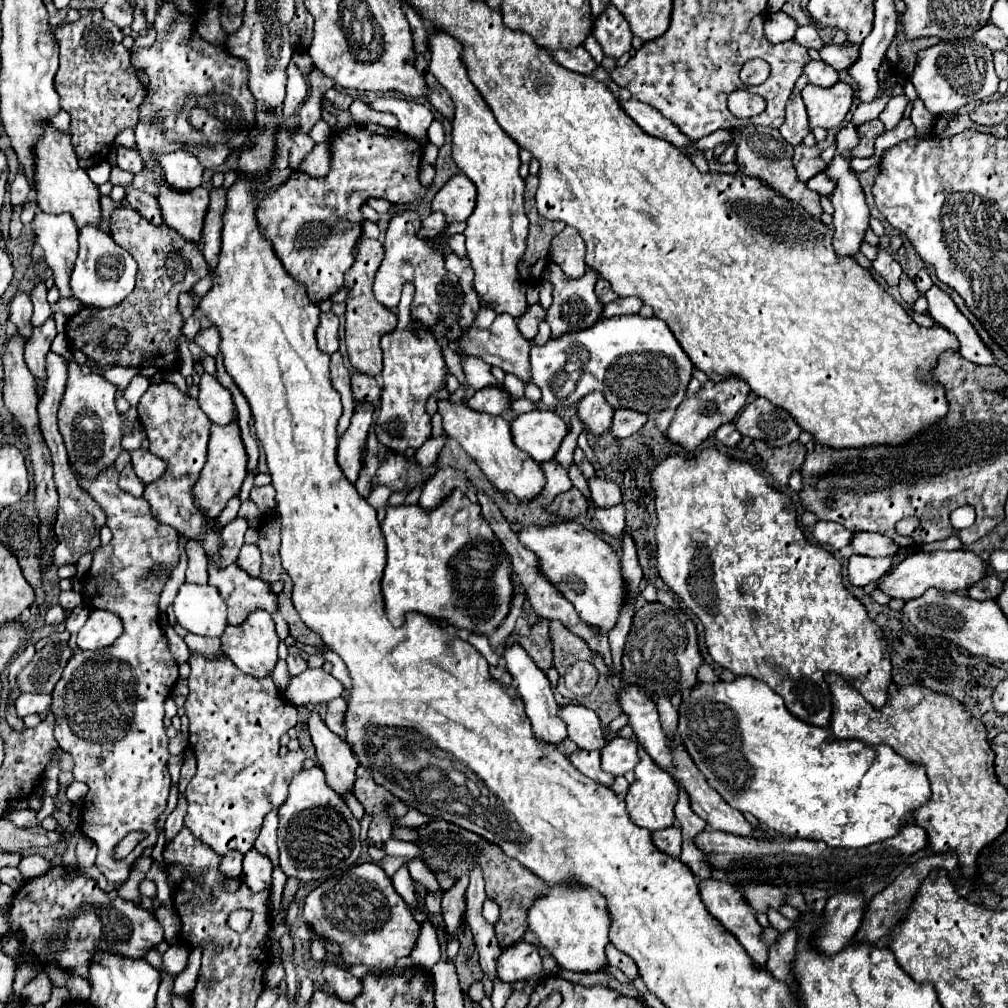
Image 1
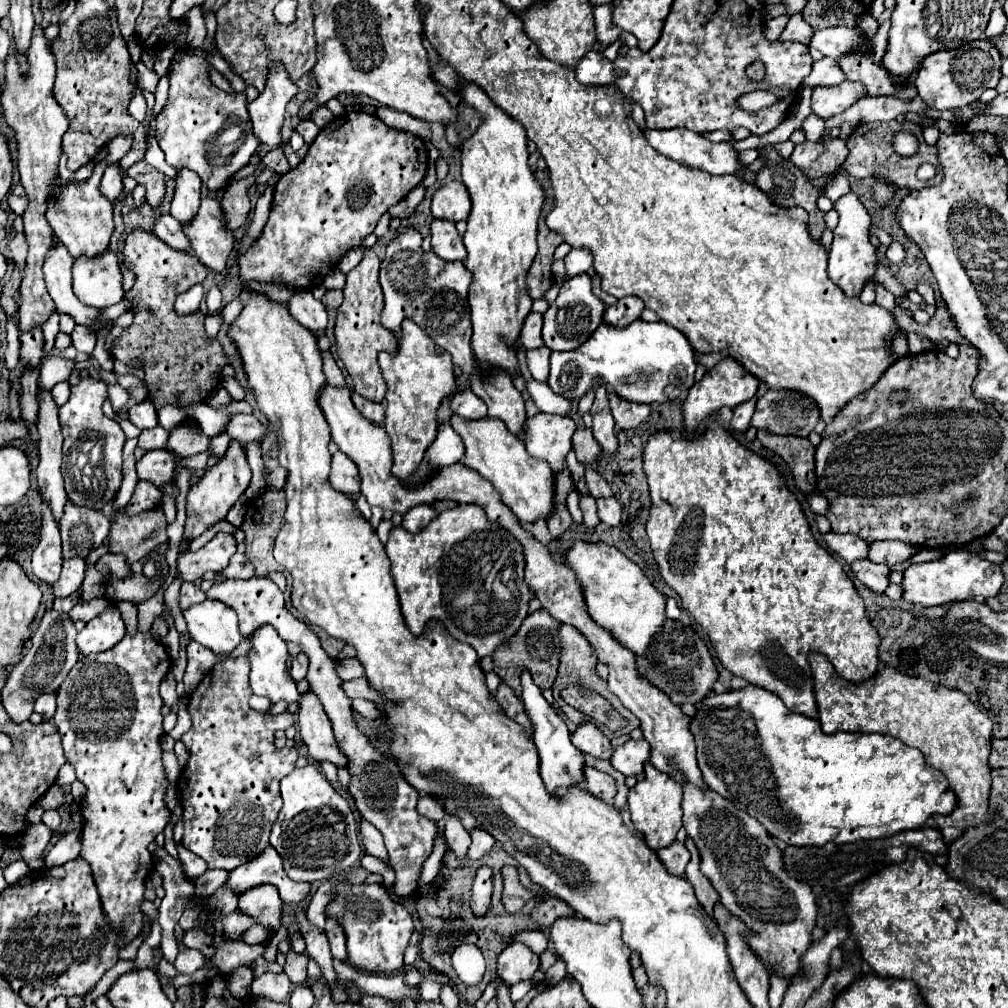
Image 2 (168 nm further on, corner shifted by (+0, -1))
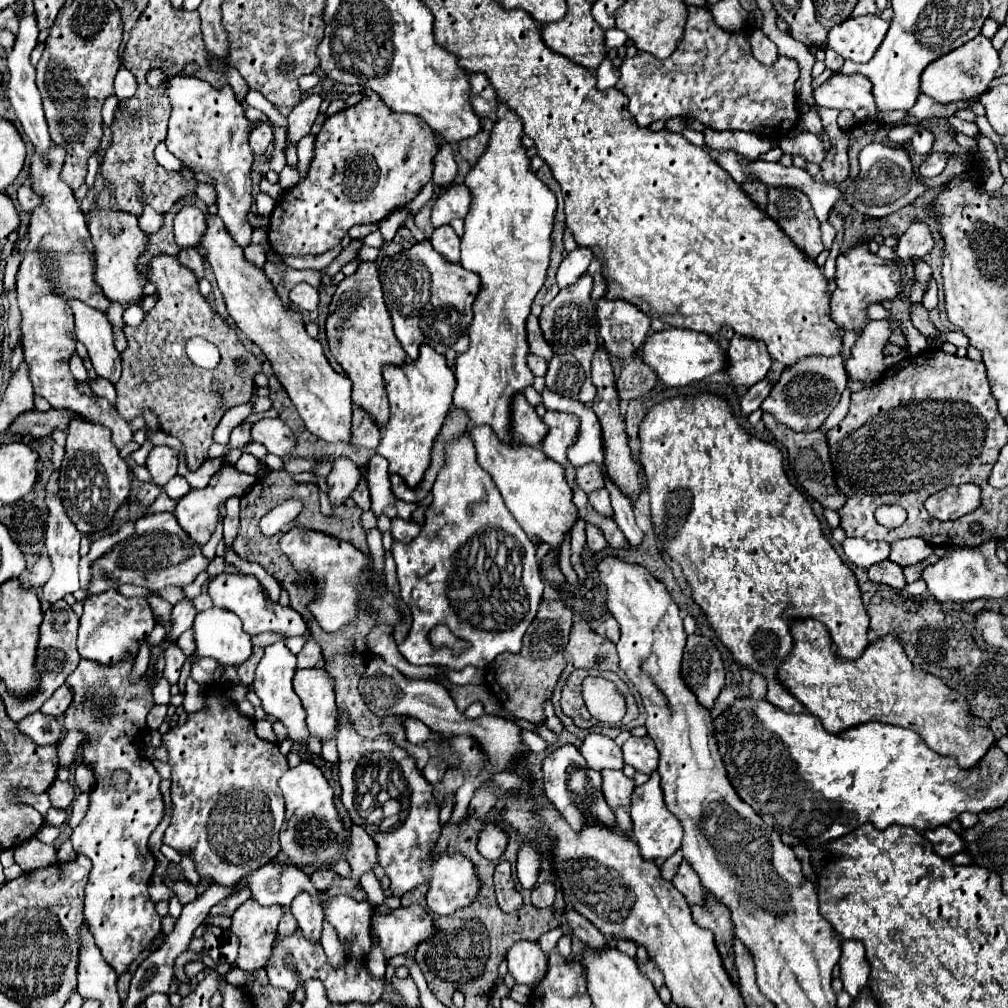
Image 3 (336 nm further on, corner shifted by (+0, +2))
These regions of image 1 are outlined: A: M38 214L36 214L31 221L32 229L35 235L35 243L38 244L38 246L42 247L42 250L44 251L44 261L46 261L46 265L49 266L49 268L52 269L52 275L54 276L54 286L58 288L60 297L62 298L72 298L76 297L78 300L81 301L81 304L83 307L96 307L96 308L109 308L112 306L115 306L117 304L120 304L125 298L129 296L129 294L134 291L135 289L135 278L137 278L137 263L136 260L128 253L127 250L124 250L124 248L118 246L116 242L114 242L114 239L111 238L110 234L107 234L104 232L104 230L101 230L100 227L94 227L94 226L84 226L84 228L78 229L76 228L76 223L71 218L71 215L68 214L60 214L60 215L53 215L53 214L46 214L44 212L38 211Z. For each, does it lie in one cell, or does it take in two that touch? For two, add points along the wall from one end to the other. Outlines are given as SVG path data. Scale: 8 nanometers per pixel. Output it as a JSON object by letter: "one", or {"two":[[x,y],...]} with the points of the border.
{"A":{"two":[[79,231],[77,238],[78,251],[69,278],[69,286],[73,296]]}}

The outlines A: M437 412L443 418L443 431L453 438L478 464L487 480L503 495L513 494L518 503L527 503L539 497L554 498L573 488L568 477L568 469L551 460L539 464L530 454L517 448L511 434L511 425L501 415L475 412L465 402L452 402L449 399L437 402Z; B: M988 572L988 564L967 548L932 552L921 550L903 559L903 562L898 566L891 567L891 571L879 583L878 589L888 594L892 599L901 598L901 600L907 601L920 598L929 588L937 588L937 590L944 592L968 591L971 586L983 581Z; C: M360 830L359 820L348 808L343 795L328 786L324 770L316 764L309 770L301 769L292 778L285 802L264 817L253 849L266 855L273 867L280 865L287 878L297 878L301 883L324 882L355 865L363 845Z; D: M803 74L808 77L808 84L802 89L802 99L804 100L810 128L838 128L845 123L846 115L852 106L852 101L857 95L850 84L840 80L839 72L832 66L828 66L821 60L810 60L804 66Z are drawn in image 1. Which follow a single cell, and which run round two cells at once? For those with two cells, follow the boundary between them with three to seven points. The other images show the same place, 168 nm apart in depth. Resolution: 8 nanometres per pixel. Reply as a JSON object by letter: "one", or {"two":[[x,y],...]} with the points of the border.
{"A":{"two":[[541,464],[545,475],[545,483],[541,489],[540,496]]},"B":"one","C":{"two":[[278,809],[276,845],[278,848],[279,864]]},"D":{"two":[[840,80],[828,87],[808,83]]}}

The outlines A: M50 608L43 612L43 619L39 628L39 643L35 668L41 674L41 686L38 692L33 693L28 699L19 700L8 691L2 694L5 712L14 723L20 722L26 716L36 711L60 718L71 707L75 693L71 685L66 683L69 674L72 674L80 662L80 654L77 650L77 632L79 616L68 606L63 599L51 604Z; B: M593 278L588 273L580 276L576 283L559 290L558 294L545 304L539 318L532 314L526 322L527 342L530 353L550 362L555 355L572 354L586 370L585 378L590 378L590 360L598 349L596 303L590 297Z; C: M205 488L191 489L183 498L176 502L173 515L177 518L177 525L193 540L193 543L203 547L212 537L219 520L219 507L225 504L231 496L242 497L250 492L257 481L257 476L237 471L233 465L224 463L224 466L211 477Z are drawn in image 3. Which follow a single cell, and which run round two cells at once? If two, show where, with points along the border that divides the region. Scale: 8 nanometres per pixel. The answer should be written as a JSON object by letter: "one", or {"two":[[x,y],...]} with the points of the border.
{"A":{"two":[[65,683],[62,683],[41,704],[40,710]]},"B":{"two":[[539,318],[538,325],[543,338],[555,354]]},"C":"one"}

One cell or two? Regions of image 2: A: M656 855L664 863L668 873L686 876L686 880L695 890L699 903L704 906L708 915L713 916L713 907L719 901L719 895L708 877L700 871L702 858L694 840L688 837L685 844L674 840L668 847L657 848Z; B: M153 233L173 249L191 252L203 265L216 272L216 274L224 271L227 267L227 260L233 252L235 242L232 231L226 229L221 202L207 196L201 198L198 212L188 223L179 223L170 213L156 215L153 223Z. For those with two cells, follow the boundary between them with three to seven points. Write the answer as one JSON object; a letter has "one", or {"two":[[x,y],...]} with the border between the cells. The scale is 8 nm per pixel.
{"A":{"two":[[685,844],[684,846],[690,854],[689,860],[684,867],[685,875]]},"B":{"two":[[181,224],[180,230],[187,239],[191,251]]}}

